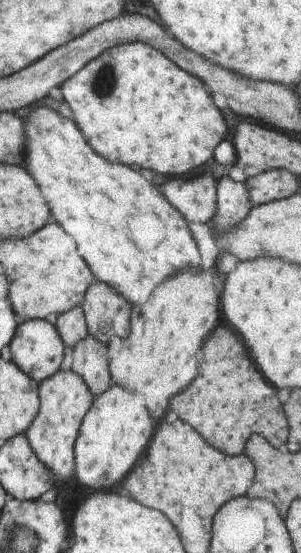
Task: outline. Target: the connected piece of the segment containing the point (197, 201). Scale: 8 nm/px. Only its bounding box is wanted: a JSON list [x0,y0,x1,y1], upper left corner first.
[161,174,217,223]

